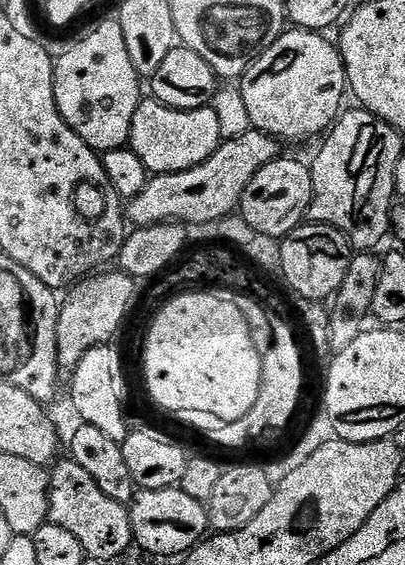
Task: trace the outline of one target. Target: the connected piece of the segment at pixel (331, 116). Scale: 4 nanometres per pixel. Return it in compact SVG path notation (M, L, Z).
M290 28L282 33L258 58L251 62L246 73L241 75L240 89L244 96L244 108L248 108L251 127L263 130L265 134L290 142L302 142L305 138L325 135L330 127L338 121L343 109L342 97L347 97L348 83L346 81L346 66L342 63L342 52L326 39L322 32Z

